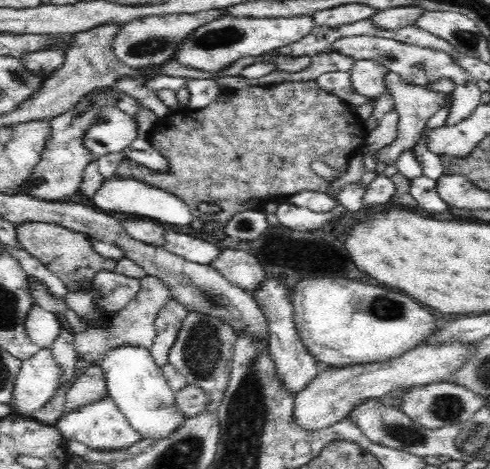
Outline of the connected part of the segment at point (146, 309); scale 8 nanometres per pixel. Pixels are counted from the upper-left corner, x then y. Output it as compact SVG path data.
M145 276L140 279L140 289L133 300L120 310L104 327L93 327L74 334L74 350L76 356L81 356L87 362L100 362L107 356L107 352L119 346L139 346L151 350L156 337L155 321L159 311L171 300L169 289L156 276Z

